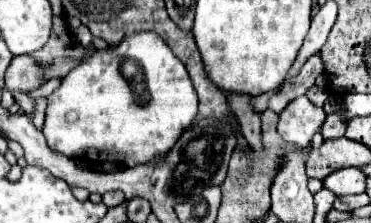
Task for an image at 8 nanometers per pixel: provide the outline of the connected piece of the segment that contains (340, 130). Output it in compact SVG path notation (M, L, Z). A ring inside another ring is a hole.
M342 112L328 114L328 116L326 116L326 122L324 122L324 126L322 126L322 138L328 140L328 138L344 136L344 128L346 128L346 122L344 122Z

